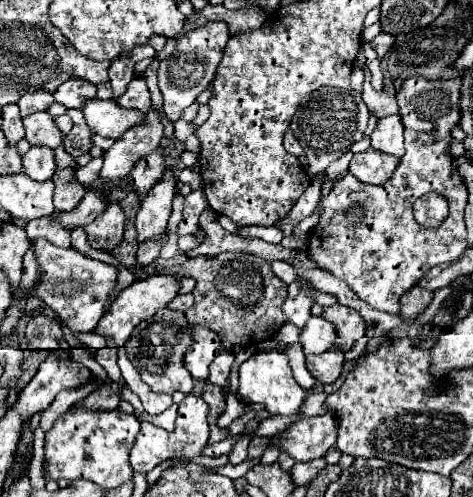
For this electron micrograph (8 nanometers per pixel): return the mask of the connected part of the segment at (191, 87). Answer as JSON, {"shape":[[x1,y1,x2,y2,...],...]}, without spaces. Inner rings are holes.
{"shape":[[207,22,195,30,185,32,175,46,173,56,161,60,159,66,159,88,163,94,163,110,167,120,175,122,181,118,183,110,191,106,197,96,207,88,207,84,215,78,215,68,221,60,221,52,227,44,227,24,225,22]]}

